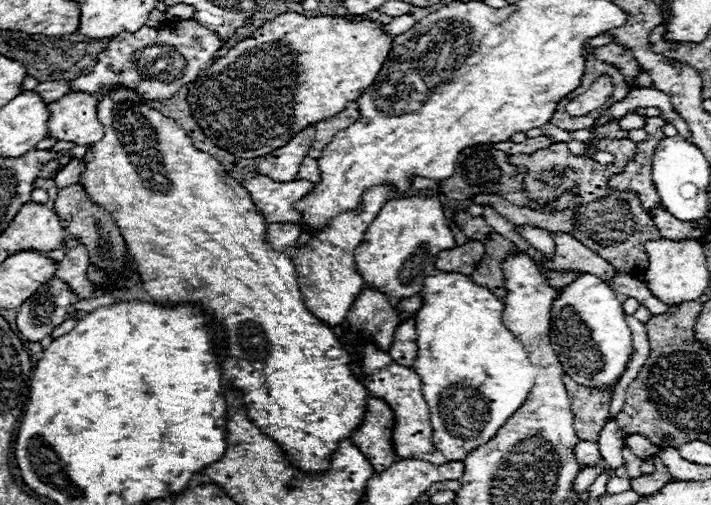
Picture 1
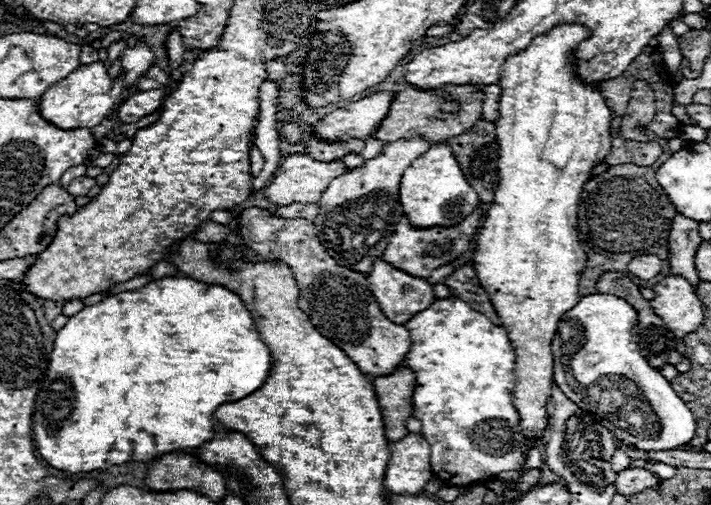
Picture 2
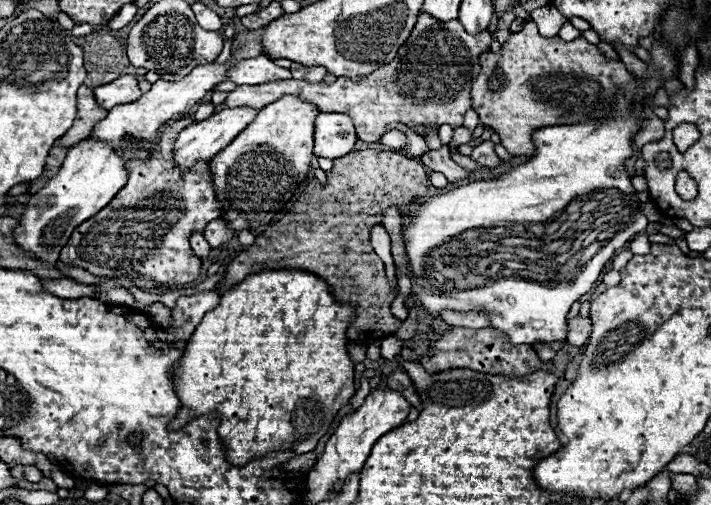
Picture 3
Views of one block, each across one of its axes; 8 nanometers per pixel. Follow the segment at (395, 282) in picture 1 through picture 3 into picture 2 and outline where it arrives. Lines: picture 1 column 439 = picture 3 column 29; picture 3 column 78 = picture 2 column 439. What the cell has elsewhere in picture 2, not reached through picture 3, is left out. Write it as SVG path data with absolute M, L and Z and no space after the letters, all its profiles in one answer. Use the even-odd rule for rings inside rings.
M448 142L432 144L428 152L424 152L404 170L400 200L404 214L408 214L410 224L416 224L416 228L430 228L432 224L458 224L480 204L478 194L466 182L466 176L460 170L460 164Z

